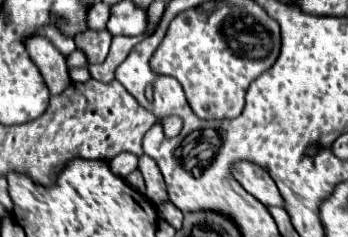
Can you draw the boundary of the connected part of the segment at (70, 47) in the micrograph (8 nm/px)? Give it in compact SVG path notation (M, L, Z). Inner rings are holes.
M46 25L38 29L37 36L50 37L50 41L55 45L55 47L67 57L76 50L76 44L74 39L66 37L64 34L60 33L58 27L52 27L52 25Z

